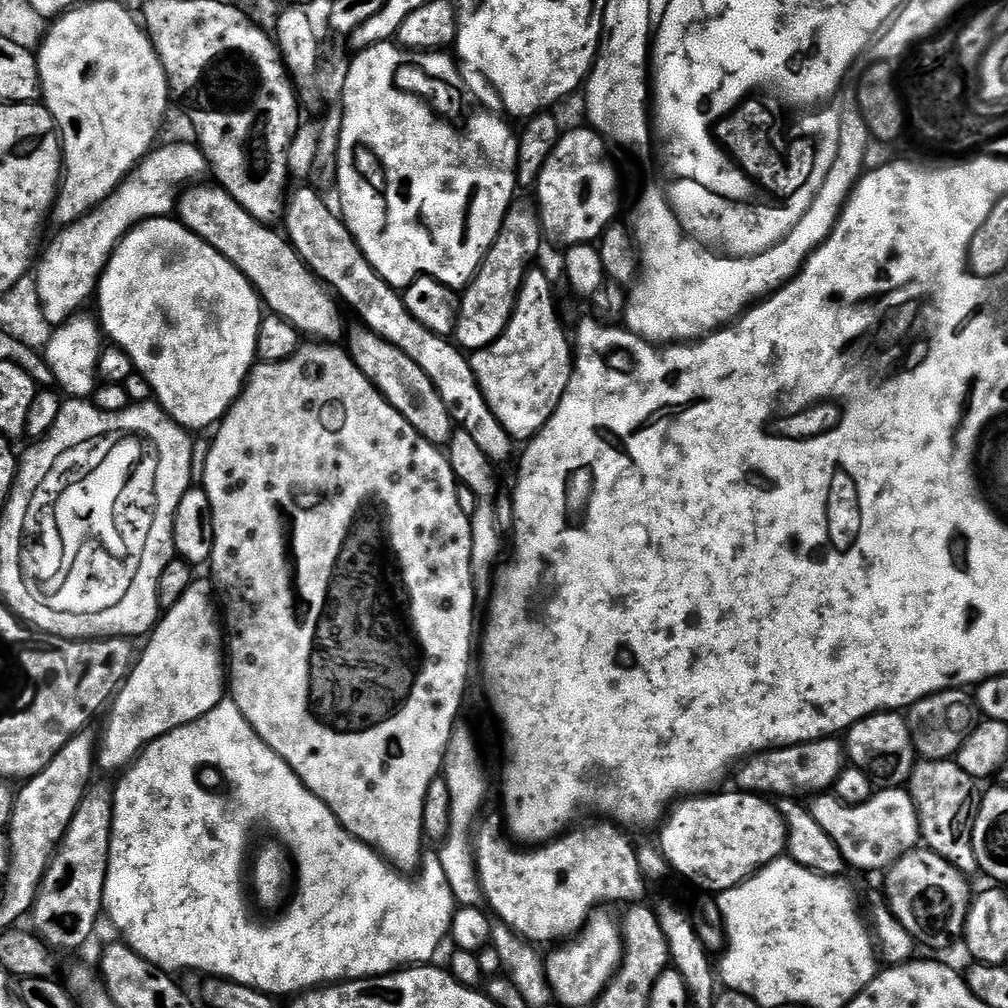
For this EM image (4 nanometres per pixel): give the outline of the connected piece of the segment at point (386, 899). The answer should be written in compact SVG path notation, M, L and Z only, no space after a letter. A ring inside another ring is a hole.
M225 698L225 699L222 699L222 700L220 700L220 701L219 701L219 702L218 702L218 706L214 706L214 710L210 710L210 714L202 714L202 718L198 718L198 719L197 719L197 720L195 720L195 721L194 721L194 722L190 722L190 723L189 723L189 724L187 724L187 725L186 725L186 726L178 726L178 727L177 727L177 728L175 728L175 729L174 729L174 730L170 730L170 734L166 734L166 735L165 735L165 736L163 736L163 737L162 737L162 738L158 738L158 739L157 739L157 740L155 740L155 741L154 741L154 742L150 742L150 743L149 743L149 744L148 744L148 745L147 745L147 746L146 746L146 747L144 747L144 750L143 750L143 752L141 752L141 753L140 753L140 755L139 755L139 756L137 756L137 757L136 757L136 759L135 759L135 760L133 760L133 761L132 761L132 763L131 763L131 765L130 765L130 767L129 767L129 768L128 768L128 769L127 769L127 771L125 771L125 772L124 772L124 773L123 773L123 775L121 775L121 776L120 776L120 777L119 777L119 779L120 779L120 778L121 778L121 780L120 780L120 785L119 785L119 784L118 784L118 783L117 783L117 784L116 784L116 785L115 785L115 788L114 788L114 795L113 795L113 797L112 797L112 837L111 837L111 838L110 838L110 854L109 854L109 855L108 855L108 873L107 873L107 874L106 874L106 882L105 882L105 883L104 883L104 906L103 906L103 911L104 911L104 912L105 912L105 913L106 913L106 916L109 916L109 918L110 918L110 919L112 919L112 924L113 924L113 926L114 926L114 927L116 927L116 928L117 928L117 930L118 930L118 931L120 931L120 932L121 932L121 934L122 934L122 935L124 935L124 936L125 936L125 937L124 937L124 936L121 936L121 937L123 937L123 939L124 939L124 940L125 940L125 941L127 941L127 943L128 943L128 944L129 944L129 945L130 945L130 947L132 947L132 948L133 948L133 950L134 950L134 951L135 951L135 952L137 952L137 953L138 953L138 955L140 955L140 956L145 956L145 958L147 958L147 959L148 959L148 961L149 961L149 962L151 962L151 963L152 963L152 964L155 964L155 965L156 965L156 967L158 967L158 968L163 968L163 969L165 969L165 970L173 970L173 969L172 969L172 968L189 968L189 970L190 970L190 971L192 971L192 972L204 972L204 973L203 973L203 975L204 975L204 976L205 976L205 977L209 977L209 976L223 976L223 977L224 977L224 979L225 979L225 980L233 980L233 981L234 981L234 982L238 982L238 983L239 983L239 984L241 984L241 985L242 985L242 986L250 986L250 987L251 987L251 988L253 988L253 989L254 989L254 990L258 990L258 991L259 991L259 992L266 992L266 993L268 993L268 995L269 995L269 996L271 996L271 997L273 997L273 998L281 998L281 997L280 997L280 996L288 996L288 997L287 997L287 998L292 998L292 997L295 997L295 996L296 996L296 995L297 995L297 994L303 994L303 993L305 993L305 992L307 992L307 991L309 991L309 990L311 990L311 989L313 989L313 988L318 988L318 987L321 987L321 986L331 986L331 985L333 985L333 984L335 984L335 983L337 983L337 982L343 982L343 981L346 981L346 980L367 980L367 979L368 979L368 977L369 977L369 976L382 976L382 975L385 975L385 974L387 974L387 973L389 973L389 972L395 972L395 971L397 971L397 970L403 970L403 969L405 969L405 968L407 968L407 967L409 967L409 966L424 966L424 965L427 965L427 964L428 964L428 963L429 963L429 962L432 962L432 961L435 961L435 960L432 960L432 959L434 959L434 958L435 958L435 956L436 956L436 951L438 951L438 950L439 950L439 948L440 948L440 943L442 943L442 942L443 942L443 940L445 940L445 941L447 941L447 940L448 940L448 939L449 939L449 936L450 936L450 929L451 929L451 926L452 926L452 916L453 916L453 914L454 914L454 913L455 913L455 912L456 912L456 910L457 910L457 907L458 907L458 897L456 897L456 895L454 895L454 894L453 894L453 893L452 893L452 891L451 891L451 890L450 890L450 882L446 882L446 870L442 870L442 862L441 862L441 861L440 861L440 857L439 857L439 855L436 855L436 854L432 854L432 856L428 856L428 855L425 855L425 856L424 856L424 857L423 857L423 860L422 860L422 867L421 867L421 868L420 868L420 869L419 869L419 872L418 872L418 877L419 877L419 876L420 876L420 881L418 881L418 882L417 882L417 884L411 884L411 882L410 882L410 881L408 881L408 880L411 880L411 879L409 879L409 877L408 877L408 876L407 876L407 875L404 875L404 874L401 874L401 873L400 873L400 872L399 872L399 871L397 871L397 869L395 869L395 868L393 868L393 867L392 867L392 865L391 865L391 864L389 864L389 863L388 863L388 861L387 861L387 860L385 860L385 859L384 859L384 857L383 857L383 856L381 856L381 855L380 855L380 853L379 853L379 852L377 852L377 851L376 851L376 849L374 849L374 848L371 848L371 846L369 846L369 845L368 845L368 844L364 844L364 843L362 843L362 842L361 842L361 841L360 841L360 840L359 840L359 839L358 839L358 838L354 838L354 837L353 837L353 836L351 836L351 834L350 834L350 833L348 833L348 831L346 831L346 830L345 830L345 828L344 828L344 827L343 827L343 826L342 826L342 825L340 825L340 823L339 823L339 822L338 822L338 818L334 818L334 814L333 814L333 813L332 813L332 811L331 811L331 810L330 810L330 806L326 806L326 802L322 802L322 798L318 798L318 797L317 797L317 796L316 796L316 795L314 795L314 794L313 794L313 793L312 793L312 792L311 792L311 791L310 791L310 790L309 790L309 788L307 788L307 787L306 787L306 786L305 786L305 784L304 784L304 783L303 783L303 782L302 782L302 781L300 781L300 779L299 779L299 778L298 778L298 774L294 774L294 770L290 770L290 766L286 766L286 762L285 762L285 761L284 761L284 760L283 760L283 759L282 759L282 757L280 757L280 756L279 756L279 755L278 755L278 754L274 754L274 750L270 750L270 746L266 746L266 742L262 742L262 738L258 738L258 734L257 734L257 733L256 733L256 732L255 732L255 730L254 730L254 729L253 729L253 728L252 728L252 727L251 727L251 726L250 726L250 722L246 722L246 718L245 718L245 717L244 717L244 715L243 715L243 714L242 714L242 710L238 710L238 706L237 706L237 705L236 705L236 704L235 704L235 703L234 703L234 701L232 701L232 699L231 699L231 698ZM200 764L214 764L214 766L220 766L220 768L222 768L222 770L224 770L224 774L226 774L226 778L228 778L228 780L230 780L230 784L228 784L228 780L224 780L224 782L222 782L222 784L220 784L220 786L218 786L218 788L212 788L212 786L210 786L210 788L208 788L208 786L204 786L204 784L202 784L202 782L200 782ZM226 784L228 784L228 786L230 786L230 790L228 790L228 792L226 792L226 796L222 796L222 788L224 788L224 786L226 786ZM256 826L264 826L264 828L270 828L270 830L276 830L276 832L278 832L278 834L280 834L280 836L282 836L282 838L284 838L284 840L286 840L286 842L288 842L288 844L290 844L290 846L292 846L292 850L294 850L294 852L296 852L296 856L298 856L298 860L300 860L300 870L302 870L302 890L300 890L300 896L298 896L298 900L296 900L296 904L294 904L294 906L292 906L292 914L290 914L290 916L288 916L288 918L286 918L286 920L282 920L282 922L280 922L280 924L276 924L276 926L272 926L272 928L258 928L258 926L256 926L256 924L254 924L254 922L250 922L250 920L248 920L248 914L246 914L246 908L244 908L244 904L242 904L242 894L240 894L240 862L242 862L242 854L244 854L244 846L246 846L246 840L248 840L248 834L250 834L250 832L252 832L252 830L254 830L254 828L256 828Z

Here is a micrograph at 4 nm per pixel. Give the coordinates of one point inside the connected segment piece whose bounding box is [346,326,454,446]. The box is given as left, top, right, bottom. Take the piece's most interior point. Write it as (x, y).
(400, 380)

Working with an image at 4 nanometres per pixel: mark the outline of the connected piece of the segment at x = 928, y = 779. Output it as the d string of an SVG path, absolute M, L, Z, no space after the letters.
M917 759L906 785L918 810L923 847L938 854L938 858L946 858L950 866L965 874L975 873L978 869L978 858L974 854L974 822L980 813L982 792L976 788L979 788L977 780L966 774L955 759Z

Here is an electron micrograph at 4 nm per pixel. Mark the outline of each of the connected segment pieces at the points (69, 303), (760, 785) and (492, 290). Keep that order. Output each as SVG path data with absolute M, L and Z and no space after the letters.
M162 144L153 147L101 203L73 224L65 225L43 254L41 262L39 259L34 272L38 298L44 318L51 326L64 324L81 309L79 307L90 294L95 293L113 250L126 233L143 220L171 217L178 189L205 179L204 172L206 176L209 171L208 159L199 144Z
M825 738L761 752L739 765L735 787L741 792L765 798L816 798L835 789L836 781L846 769L846 748L838 741Z
M513 199L508 207L498 238L494 238L480 269L476 271L476 277L459 297L460 314L456 318L454 340L461 349L489 348L503 334L512 317L524 276L533 267L532 259L540 252L542 229L537 205L531 199L520 199Z

